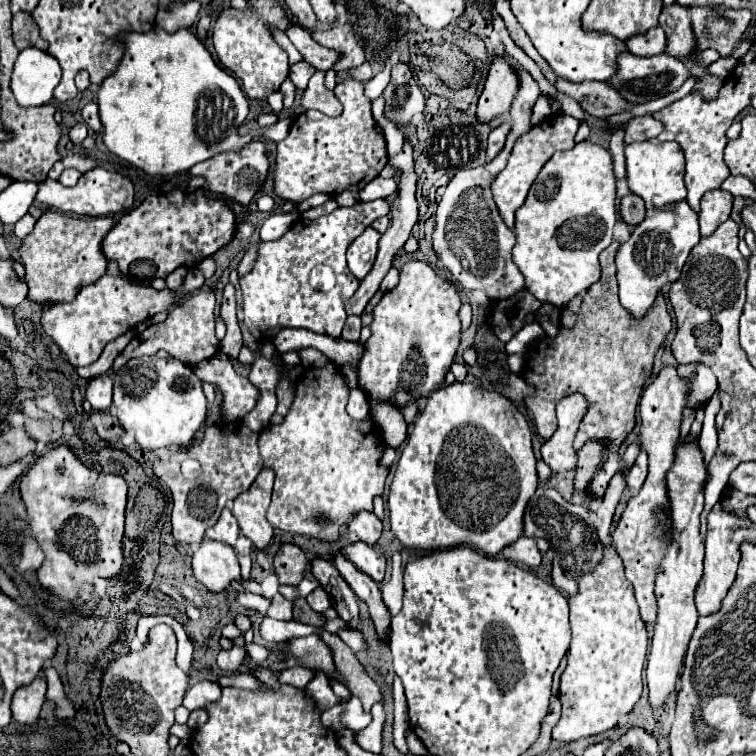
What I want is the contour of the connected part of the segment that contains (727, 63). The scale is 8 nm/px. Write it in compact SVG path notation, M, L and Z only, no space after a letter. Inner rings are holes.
M731 57L731 59L720 58L716 62L709 65L708 70L711 74L726 79L730 76L730 74L732 74L737 63L738 61L733 57Z

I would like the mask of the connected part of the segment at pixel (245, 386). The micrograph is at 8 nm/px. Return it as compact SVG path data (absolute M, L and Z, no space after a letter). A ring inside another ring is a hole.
M218 351L216 360L202 360L194 366L194 374L202 382L218 384L224 396L222 408L226 422L242 420L258 402L260 390L251 384L247 377L241 376L234 371L231 359Z

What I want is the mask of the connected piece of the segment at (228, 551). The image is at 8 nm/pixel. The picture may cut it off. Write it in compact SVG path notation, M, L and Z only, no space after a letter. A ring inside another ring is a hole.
M204 540L192 558L194 576L210 592L226 590L234 580L244 582L240 576L240 562L236 550L216 540Z

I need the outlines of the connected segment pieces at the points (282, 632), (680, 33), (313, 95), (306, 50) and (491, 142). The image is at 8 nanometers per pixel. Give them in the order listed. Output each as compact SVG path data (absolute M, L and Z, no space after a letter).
M264 618L262 624L260 624L260 636L268 642L276 642L276 644L282 644L290 638L298 638L298 636L308 636L308 634L314 634L314 632L320 632L318 628L314 626L306 626L306 624L300 624L296 620L290 620L290 622L282 622L282 620L274 620L274 618Z
M678 2L664 6L660 14L660 26L668 36L668 46L666 54L678 56L684 62L688 62L690 54L694 52L694 34L690 26L690 14L686 8L678 6Z
M316 72L310 82L308 88L304 90L302 96L302 108L304 110L320 110L328 116L336 117L342 113L342 104L335 97L333 92L324 88L324 72Z
M290 24L286 28L286 36L292 40L296 50L302 54L302 58L312 64L316 70L330 70L332 64L338 60L338 52L320 46L316 40L310 38L310 34L300 28L298 24Z
M504 122L504 124L500 124L498 128L494 128L492 132L490 132L490 136L488 136L488 148L486 148L486 156L488 156L488 162L504 148L504 142L506 142L506 134L508 134L508 130L510 130L510 124L508 122Z

